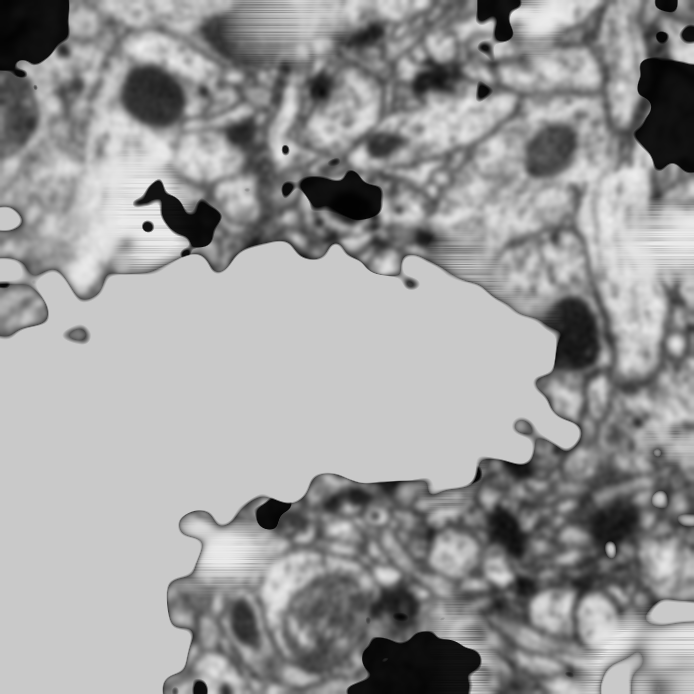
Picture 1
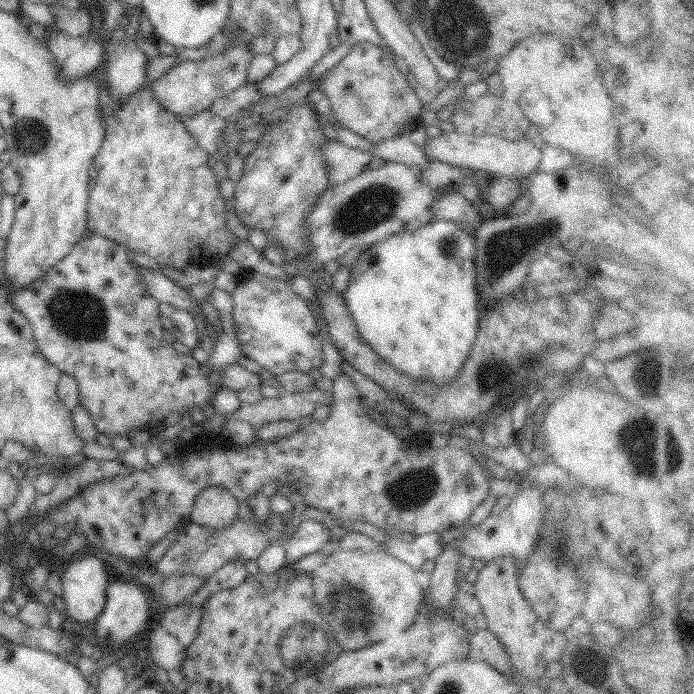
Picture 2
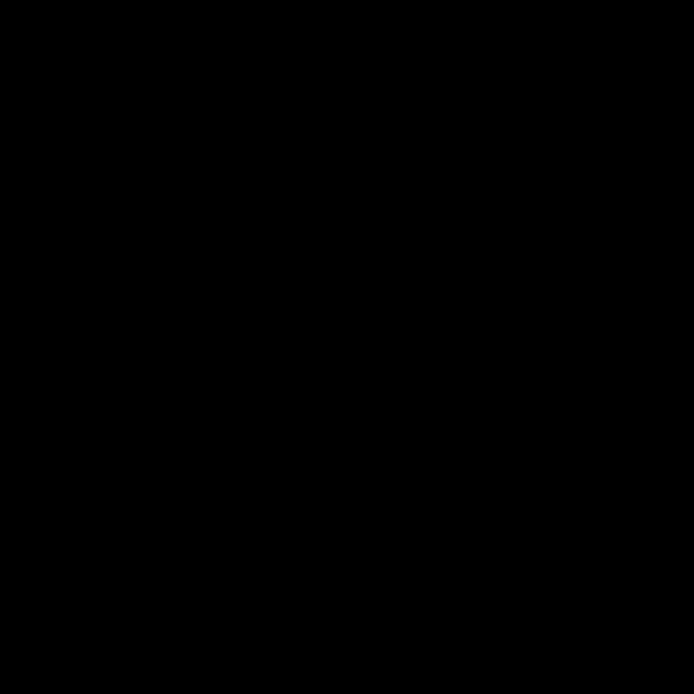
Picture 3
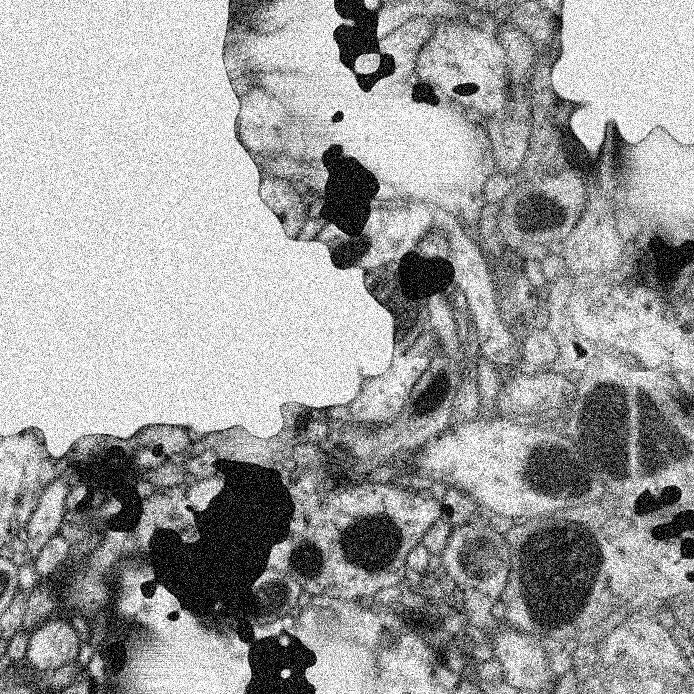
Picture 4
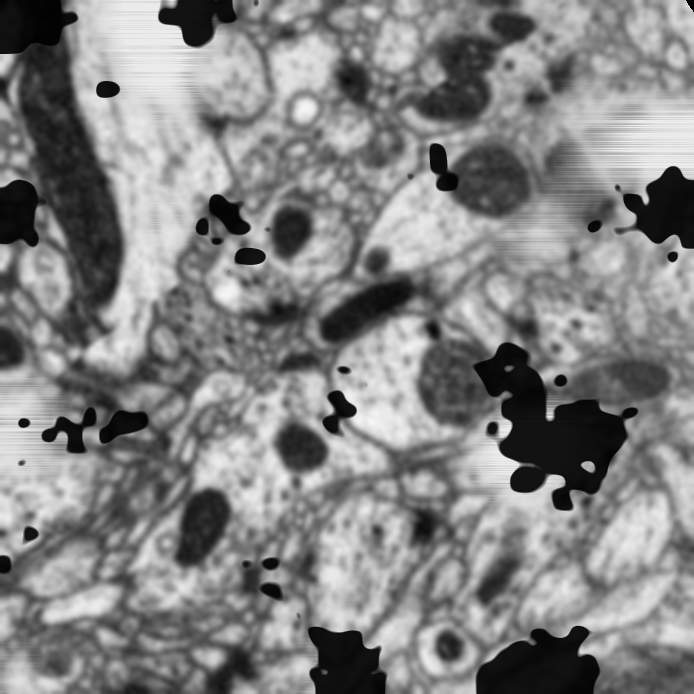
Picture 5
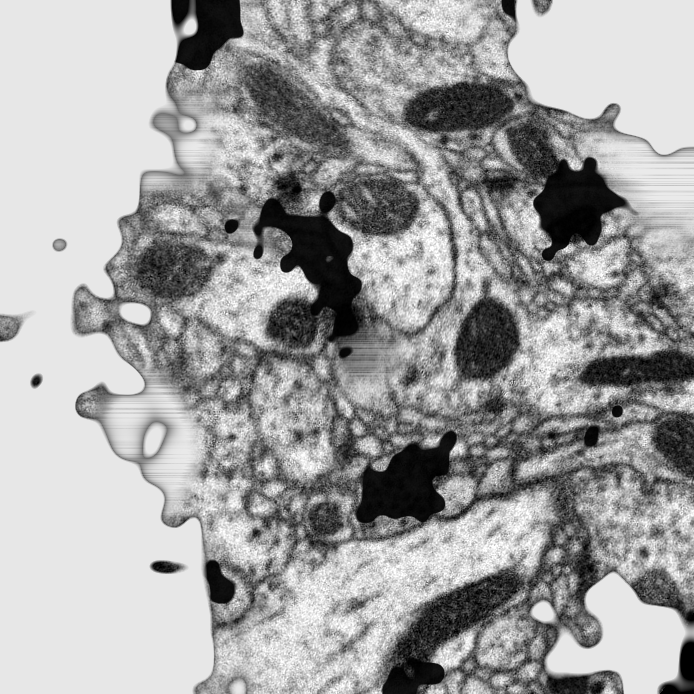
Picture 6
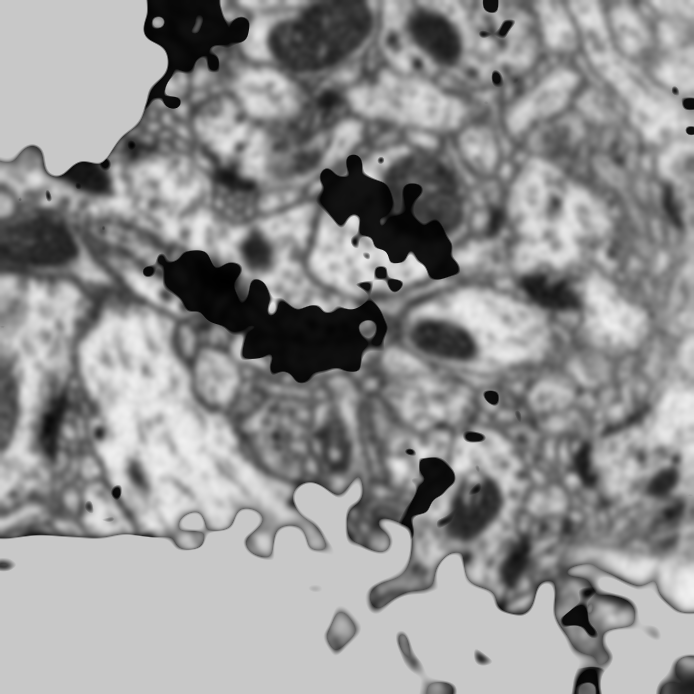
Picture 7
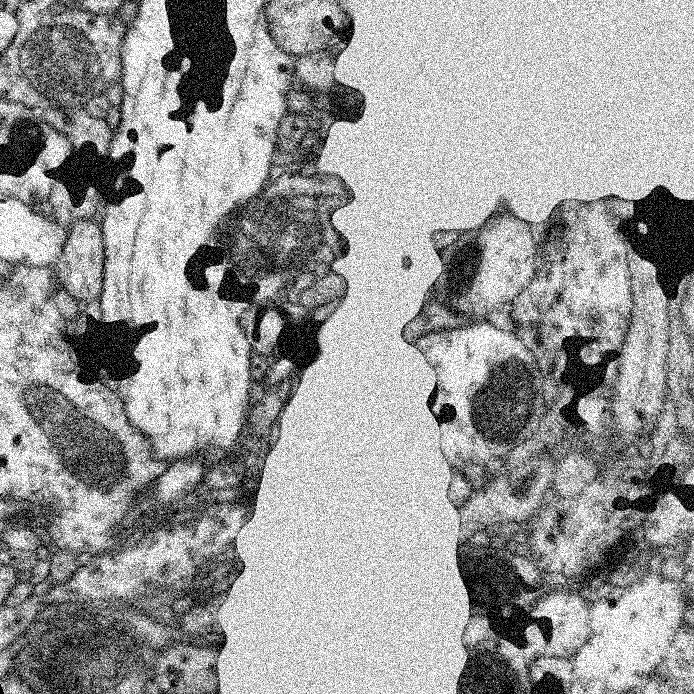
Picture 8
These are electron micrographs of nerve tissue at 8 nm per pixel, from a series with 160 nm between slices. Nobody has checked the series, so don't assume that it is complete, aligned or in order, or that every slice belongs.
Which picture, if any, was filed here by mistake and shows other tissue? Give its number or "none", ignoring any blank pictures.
none

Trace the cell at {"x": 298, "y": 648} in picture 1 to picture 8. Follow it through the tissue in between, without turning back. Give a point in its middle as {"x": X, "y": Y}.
{"x": 306, "y": 22}

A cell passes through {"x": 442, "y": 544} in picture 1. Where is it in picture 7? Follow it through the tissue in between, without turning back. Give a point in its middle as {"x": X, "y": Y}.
{"x": 216, "y": 377}

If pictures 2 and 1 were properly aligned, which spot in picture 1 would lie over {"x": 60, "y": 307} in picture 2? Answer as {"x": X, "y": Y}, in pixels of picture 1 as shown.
{"x": 591, "y": 324}

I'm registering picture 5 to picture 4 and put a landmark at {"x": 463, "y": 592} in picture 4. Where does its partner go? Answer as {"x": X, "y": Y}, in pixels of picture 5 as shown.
{"x": 383, "y": 101}

